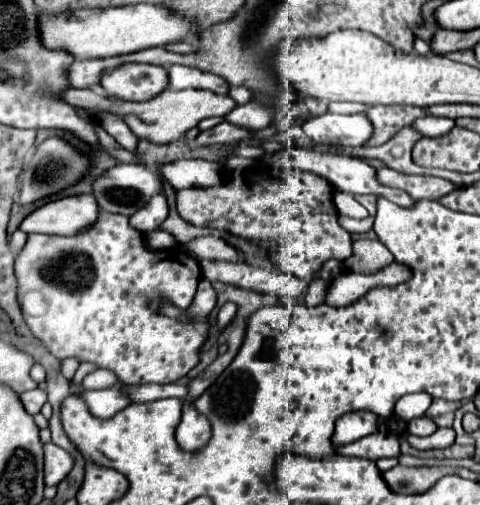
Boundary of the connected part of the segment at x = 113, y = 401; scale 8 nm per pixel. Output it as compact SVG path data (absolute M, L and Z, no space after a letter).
M118 388L82 390L78 396L86 402L90 414L96 418L102 418L102 420L116 416L122 408L126 408L130 404L128 398Z

